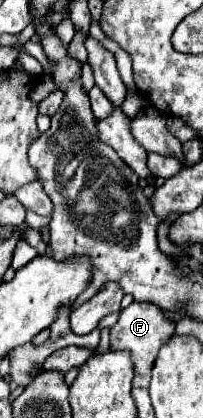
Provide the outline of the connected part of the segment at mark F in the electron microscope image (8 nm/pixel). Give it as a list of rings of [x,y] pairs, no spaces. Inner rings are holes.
[[[133,302],[129,308],[125,308],[111,326],[111,350],[129,350],[133,368],[135,368],[135,386],[147,388],[151,380],[151,368],[159,354],[159,348],[167,342],[169,336],[173,336],[175,322],[167,320],[163,316],[163,310],[157,310],[157,306],[145,306],[145,302]]]

